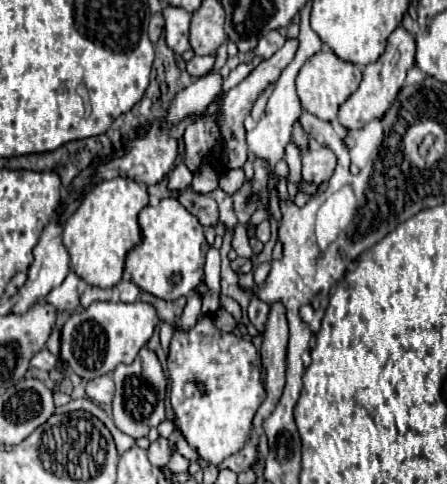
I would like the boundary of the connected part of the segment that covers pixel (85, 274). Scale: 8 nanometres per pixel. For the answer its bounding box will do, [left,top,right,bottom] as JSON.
[61,176,147,288]

